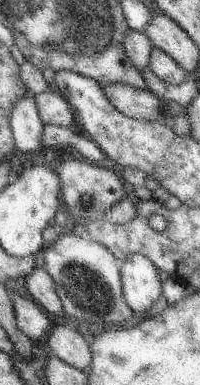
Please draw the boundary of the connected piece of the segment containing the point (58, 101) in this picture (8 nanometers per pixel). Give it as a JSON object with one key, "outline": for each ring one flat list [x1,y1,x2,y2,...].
{"outline":[[53,87,36,95,36,104,44,125,70,126,76,128,76,119,67,102]]}

